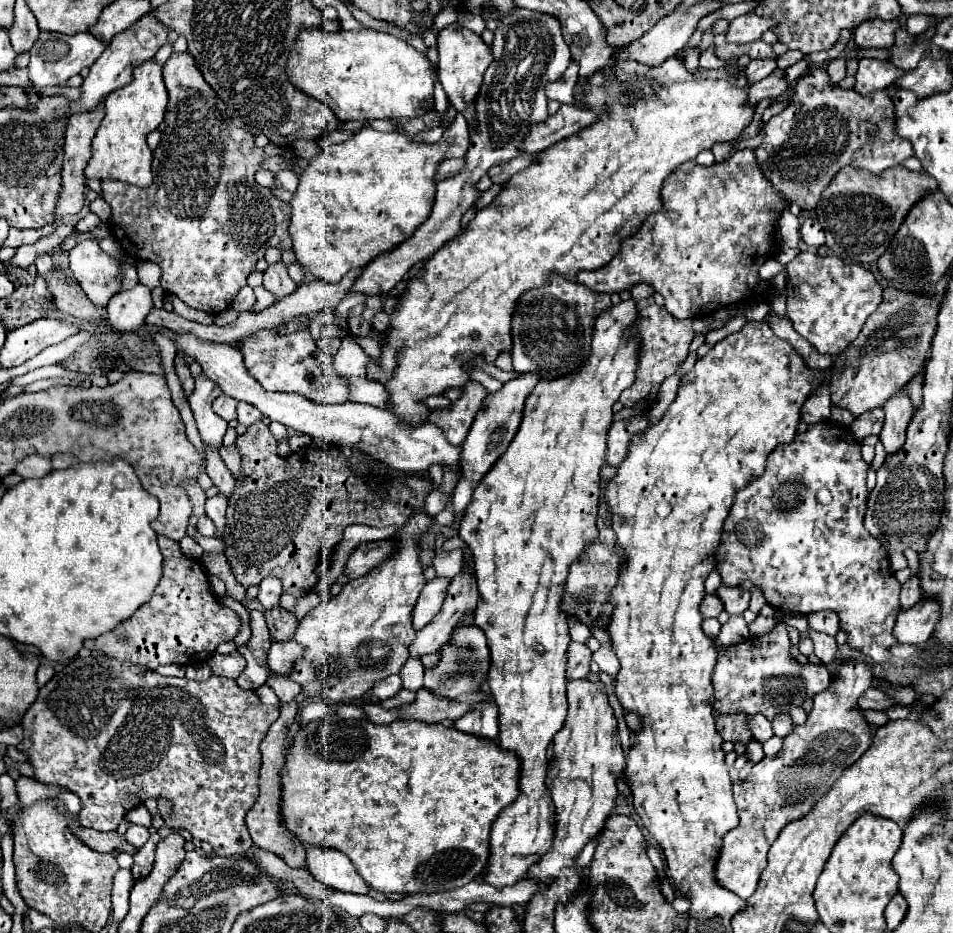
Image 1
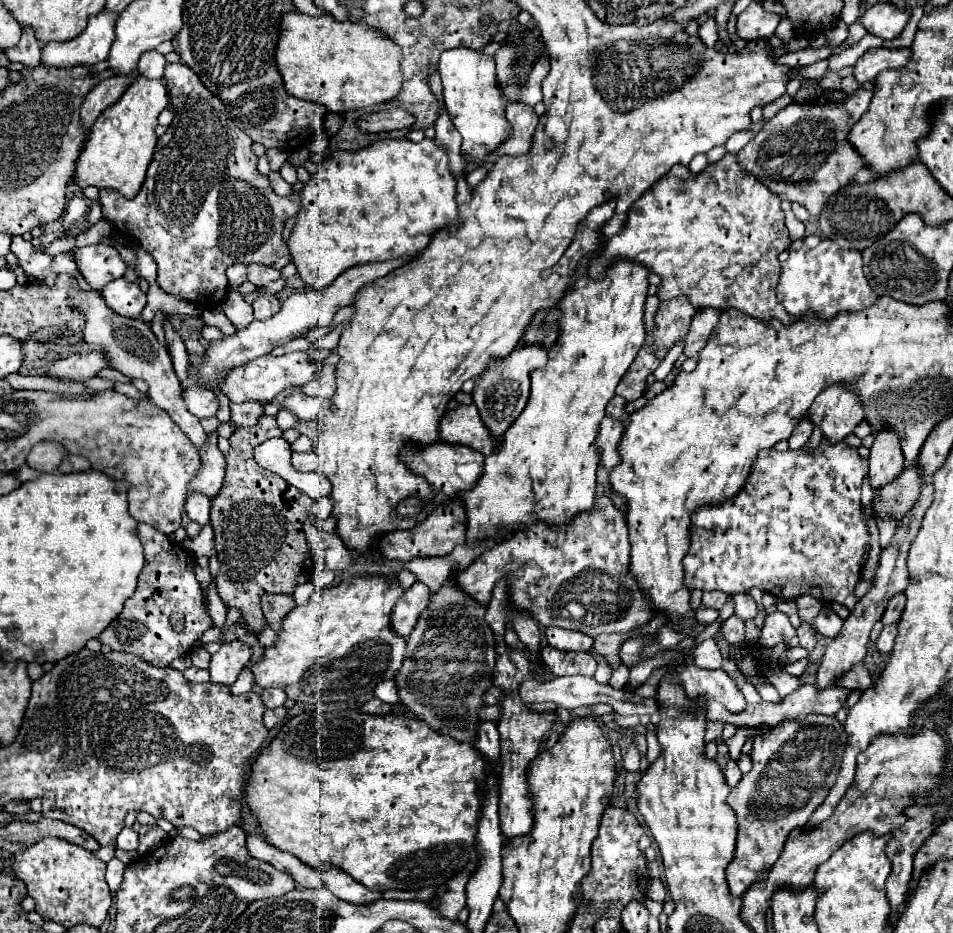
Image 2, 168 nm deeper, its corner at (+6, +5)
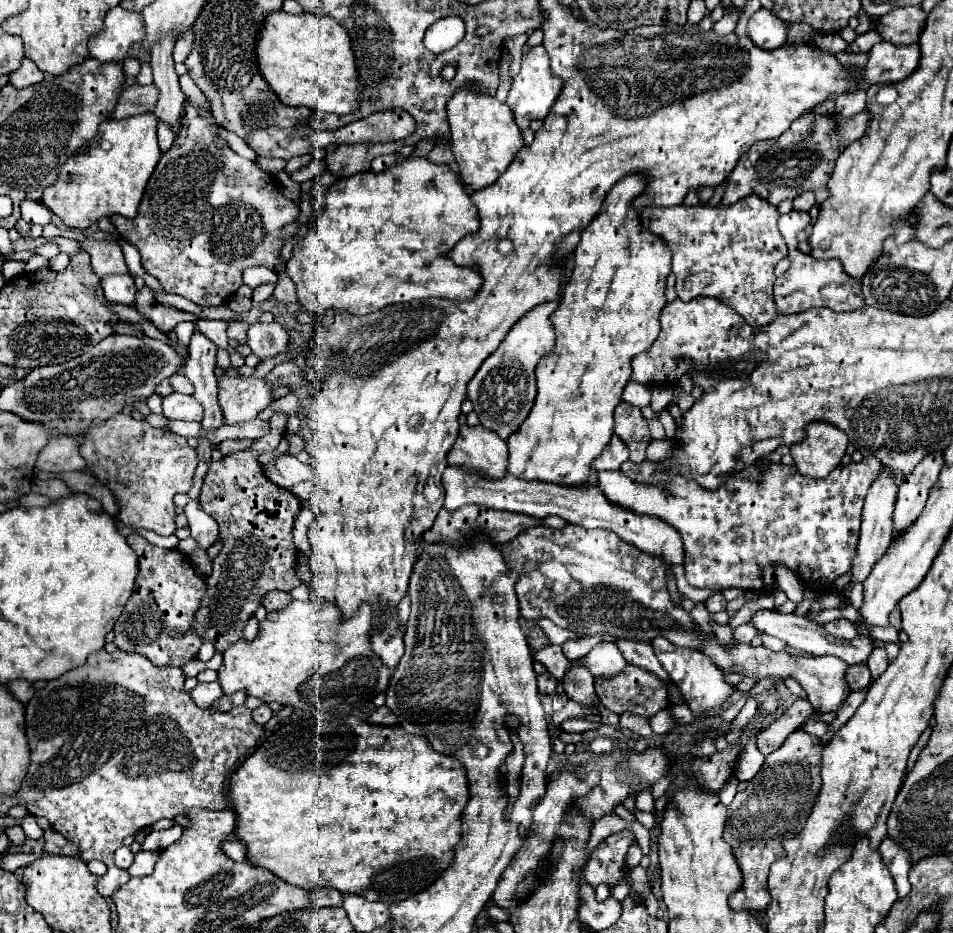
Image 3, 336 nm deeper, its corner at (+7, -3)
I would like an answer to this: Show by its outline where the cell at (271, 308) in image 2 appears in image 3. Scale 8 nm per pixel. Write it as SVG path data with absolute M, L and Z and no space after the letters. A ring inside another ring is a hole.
M255 322L247 332L247 346L259 358L271 358L287 350L289 336L279 322Z

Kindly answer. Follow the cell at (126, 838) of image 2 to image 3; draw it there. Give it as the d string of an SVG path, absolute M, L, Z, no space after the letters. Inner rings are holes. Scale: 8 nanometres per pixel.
M121 846L117 852L115 852L115 864L119 868L127 868L133 864L133 852L129 846Z

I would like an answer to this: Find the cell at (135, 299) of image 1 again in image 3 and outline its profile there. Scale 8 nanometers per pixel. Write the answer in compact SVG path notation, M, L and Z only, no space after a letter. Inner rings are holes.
M123 274L123 276L105 276L105 278L101 280L101 286L103 286L105 298L107 298L109 302L133 306L137 288L135 288L135 284L133 284L133 276L131 276L131 274Z

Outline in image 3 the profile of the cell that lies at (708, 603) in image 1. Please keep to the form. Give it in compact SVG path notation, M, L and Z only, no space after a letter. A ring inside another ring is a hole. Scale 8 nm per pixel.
M715 594L715 596L709 596L707 600L705 600L705 608L713 614L713 612L721 612L721 610L725 610L725 604L727 604L727 600L721 596L721 594Z

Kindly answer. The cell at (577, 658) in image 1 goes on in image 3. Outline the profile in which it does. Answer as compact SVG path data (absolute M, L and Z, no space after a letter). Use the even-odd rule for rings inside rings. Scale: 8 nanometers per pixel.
M543 672L537 676L537 686L541 694L553 694L557 690L557 680L551 676L551 672Z

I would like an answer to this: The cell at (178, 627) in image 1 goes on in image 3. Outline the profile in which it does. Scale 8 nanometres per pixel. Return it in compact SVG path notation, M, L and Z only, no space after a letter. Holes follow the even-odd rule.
M129 534L127 542L139 556L139 574L135 590L113 628L115 646L123 652L137 652L149 658L155 666L183 666L197 656L203 642L197 632L191 632L191 624L201 598L205 596L207 584L195 574L189 558L179 550L159 548L139 534ZM171 630L185 630L185 636L171 638Z

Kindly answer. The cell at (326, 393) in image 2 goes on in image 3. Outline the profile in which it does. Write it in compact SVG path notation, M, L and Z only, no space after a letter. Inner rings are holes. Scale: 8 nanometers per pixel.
M287 394L287 396L283 396L283 398L279 398L279 400L275 400L269 408L265 408L263 412L259 412L259 418L261 420L269 420L275 412L283 412L283 414L297 414L301 410L301 402L299 402L299 398L295 396L295 394Z

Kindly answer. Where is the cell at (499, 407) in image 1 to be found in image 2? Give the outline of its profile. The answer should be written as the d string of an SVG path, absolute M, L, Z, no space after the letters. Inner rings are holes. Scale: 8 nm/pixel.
M522 344L516 350L512 350L506 358L490 362L484 374L474 378L476 382L472 390L474 404L478 406L486 428L490 428L494 436L502 436L520 416L530 396L530 372L538 366L544 366L546 362L548 362L548 348L544 348L542 344Z

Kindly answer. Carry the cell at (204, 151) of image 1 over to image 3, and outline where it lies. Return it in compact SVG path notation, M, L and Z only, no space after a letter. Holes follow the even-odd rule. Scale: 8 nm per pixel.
M185 100L183 126L173 146L161 154L161 160L147 182L139 214L135 218L115 214L109 220L125 240L139 248L145 272L155 276L165 292L185 296L199 306L221 306L229 302L243 284L241 274L245 268L257 264L275 272L285 270L285 262L279 260L283 246L281 228L295 222L299 214L299 206L279 192L271 174L265 174L255 162L241 158L229 148L219 136L219 124L213 120L213 114L195 106L191 100Z

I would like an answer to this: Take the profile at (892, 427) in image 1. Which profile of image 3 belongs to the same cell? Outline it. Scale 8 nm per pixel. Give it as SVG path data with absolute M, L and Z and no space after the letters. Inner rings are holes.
M883 468L883 472L879 472L875 484L871 484L867 496L865 496L865 508L863 508L863 522L861 522L861 536L859 536L859 544L857 544L857 556L853 560L853 582L863 582L873 564L885 554L887 544L891 542L891 512L895 510L895 492L897 492L899 484L895 484L895 480L891 480L891 472Z

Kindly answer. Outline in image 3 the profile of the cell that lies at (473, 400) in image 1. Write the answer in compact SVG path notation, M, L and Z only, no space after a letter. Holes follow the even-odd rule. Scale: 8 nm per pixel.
M463 424L447 462L451 466L471 468L483 476L501 478L507 474L507 442L481 424Z

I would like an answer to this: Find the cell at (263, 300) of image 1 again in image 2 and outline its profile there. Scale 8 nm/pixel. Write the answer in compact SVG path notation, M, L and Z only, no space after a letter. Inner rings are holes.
M230 290L221 303L221 308L226 318L234 324L236 330L248 326L254 320L254 312L252 306L244 302L244 298L237 291Z

